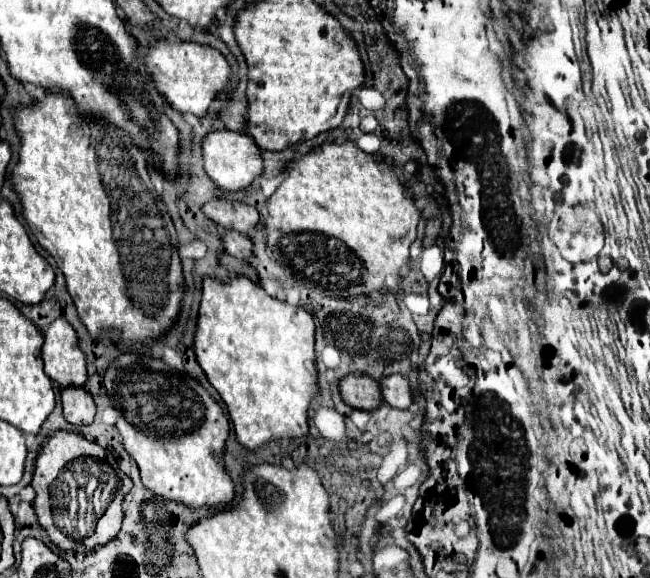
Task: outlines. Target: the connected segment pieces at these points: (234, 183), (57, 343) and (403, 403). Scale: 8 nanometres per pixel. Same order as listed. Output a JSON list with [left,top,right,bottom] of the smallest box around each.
[[201,129,263,191],[41,319,87,387],[379,375,413,409]]

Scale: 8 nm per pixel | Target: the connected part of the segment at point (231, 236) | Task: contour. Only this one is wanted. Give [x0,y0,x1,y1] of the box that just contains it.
[221,229,251,259]

